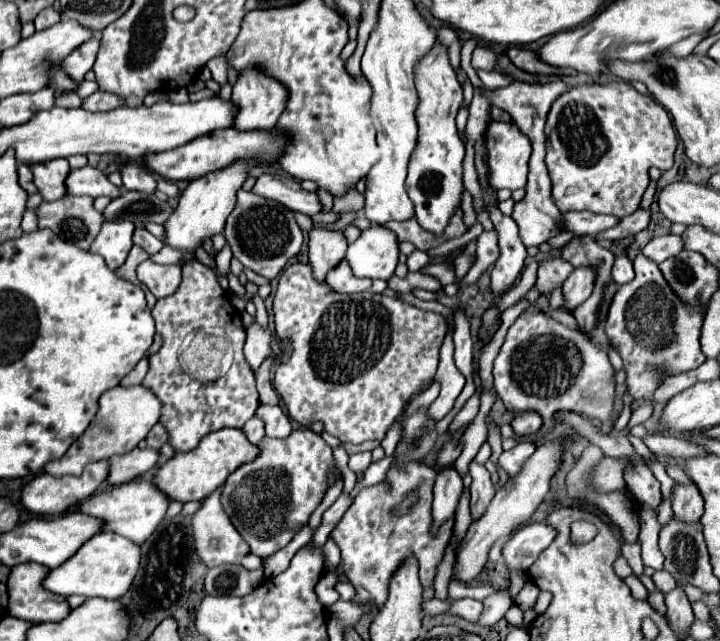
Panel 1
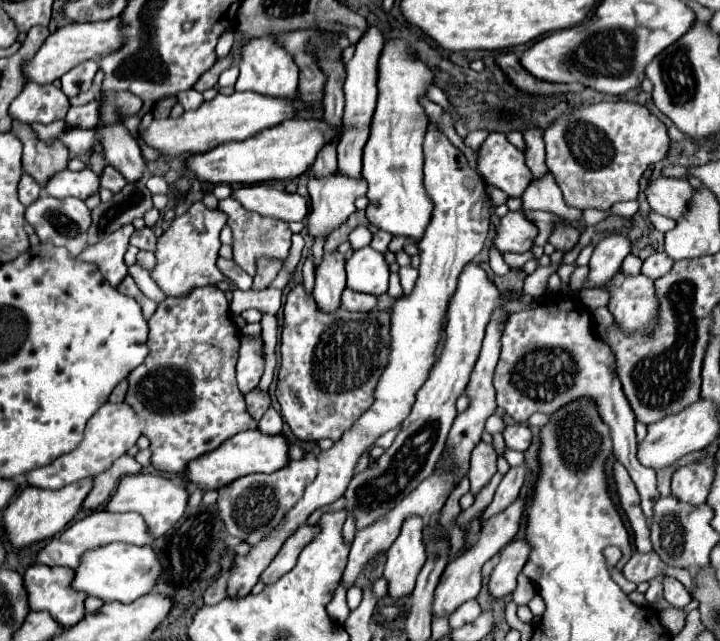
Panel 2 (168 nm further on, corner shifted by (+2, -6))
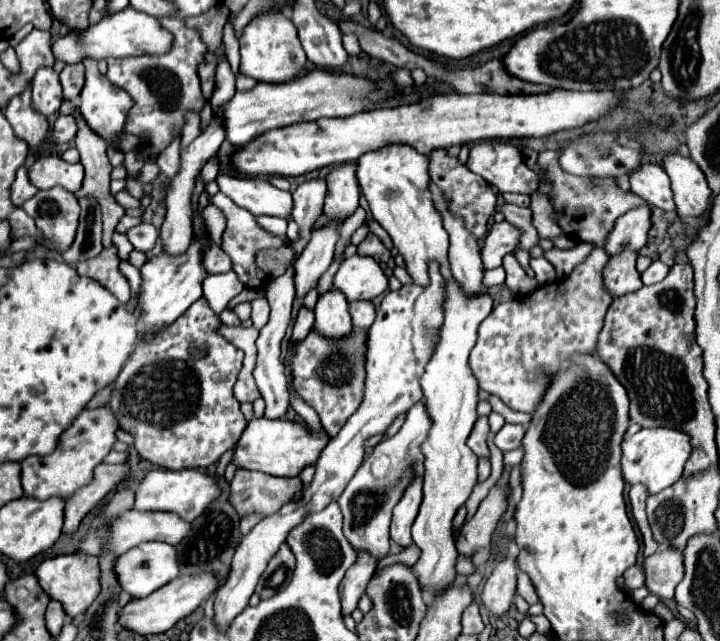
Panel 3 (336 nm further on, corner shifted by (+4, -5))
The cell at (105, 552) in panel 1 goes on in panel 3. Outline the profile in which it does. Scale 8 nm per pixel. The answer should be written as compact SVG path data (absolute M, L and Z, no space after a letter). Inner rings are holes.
M150 541L120 555L116 563L116 575L122 589L134 597L146 597L164 587L180 573L176 553L178 551L174 545Z

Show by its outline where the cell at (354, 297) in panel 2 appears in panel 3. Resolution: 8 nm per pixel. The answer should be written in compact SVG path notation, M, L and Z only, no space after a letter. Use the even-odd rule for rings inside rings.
M356 301L356 303L350 303L350 317L352 317L354 329L366 331L374 323L374 315L376 315L376 311L374 311L372 301Z

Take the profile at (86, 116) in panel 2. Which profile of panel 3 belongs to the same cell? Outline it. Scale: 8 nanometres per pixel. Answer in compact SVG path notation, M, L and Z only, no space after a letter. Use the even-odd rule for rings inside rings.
M60 115L50 131L50 143L68 143L78 131L78 125L76 125L76 119L72 115Z

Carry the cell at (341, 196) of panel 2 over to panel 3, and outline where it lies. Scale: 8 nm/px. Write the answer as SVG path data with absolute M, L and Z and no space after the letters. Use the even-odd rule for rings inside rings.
M326 221L326 229L312 231L312 237L294 263L294 275L296 275L296 297L304 299L308 291L312 291L320 277L328 271L334 255L334 245L338 241L340 227L336 221Z

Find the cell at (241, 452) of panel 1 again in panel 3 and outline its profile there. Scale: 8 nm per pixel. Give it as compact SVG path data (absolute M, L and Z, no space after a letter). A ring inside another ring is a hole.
M266 417L252 419L238 441L238 449L232 457L232 463L242 469L256 469L276 477L298 477L304 467L314 465L318 461L322 449L326 447L326 441L330 441L330 435L324 429L312 431L304 423Z

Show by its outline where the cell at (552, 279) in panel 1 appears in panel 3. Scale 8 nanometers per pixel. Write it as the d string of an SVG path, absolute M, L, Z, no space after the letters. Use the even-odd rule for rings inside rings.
M626 249L608 261L604 269L604 283L614 297L620 297L624 293L630 293L642 287L640 273L636 271L636 257L638 257L638 251Z

